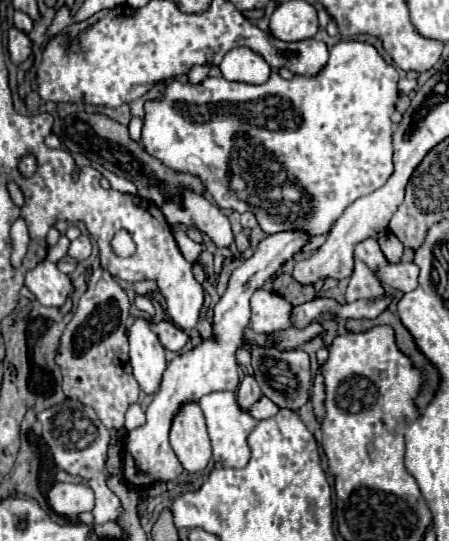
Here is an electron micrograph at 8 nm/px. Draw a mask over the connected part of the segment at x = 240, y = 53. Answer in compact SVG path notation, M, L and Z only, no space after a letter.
M237 47L231 49L221 65L221 73L229 81L243 81L243 83L265 83L269 79L269 65L261 55L255 55L247 47Z

